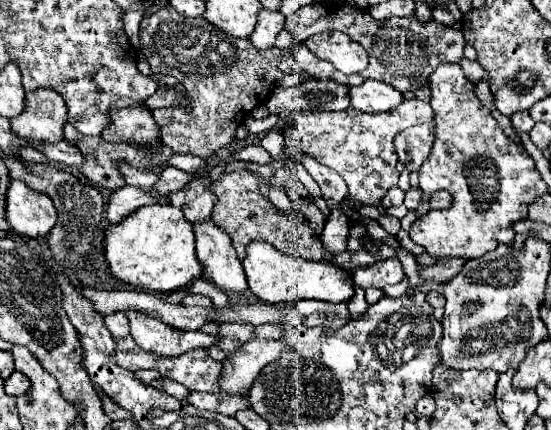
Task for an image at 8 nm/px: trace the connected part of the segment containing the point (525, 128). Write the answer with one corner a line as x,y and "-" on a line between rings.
517,112
517,116
511,116
513,126
517,132
529,132
533,128
533,118
529,116
529,112

